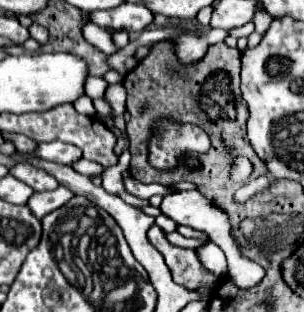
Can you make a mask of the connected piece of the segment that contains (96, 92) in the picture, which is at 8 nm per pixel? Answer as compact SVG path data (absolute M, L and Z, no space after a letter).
M87 78L85 80L85 84L83 84L83 88L85 88L85 94L89 96L89 98L103 98L103 92L105 92L105 88L107 88L107 82L103 80L103 78Z

